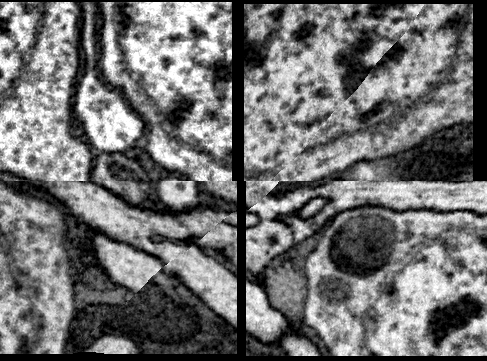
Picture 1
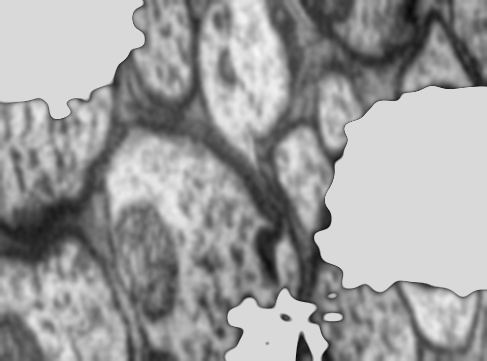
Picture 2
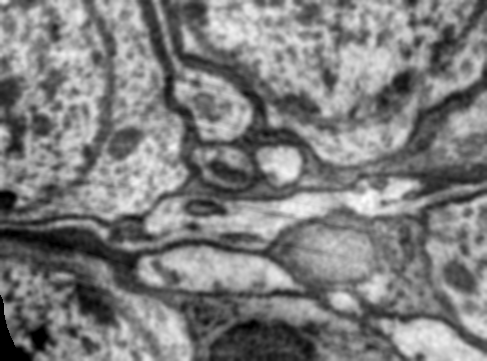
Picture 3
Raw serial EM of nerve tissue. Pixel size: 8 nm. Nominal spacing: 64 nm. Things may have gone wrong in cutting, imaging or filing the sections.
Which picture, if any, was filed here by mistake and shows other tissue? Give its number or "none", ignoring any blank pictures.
2

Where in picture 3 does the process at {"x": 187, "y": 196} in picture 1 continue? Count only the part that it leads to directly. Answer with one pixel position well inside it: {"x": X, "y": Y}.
{"x": 281, "y": 165}

